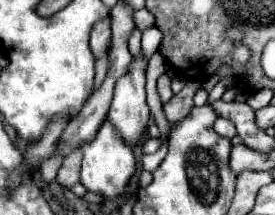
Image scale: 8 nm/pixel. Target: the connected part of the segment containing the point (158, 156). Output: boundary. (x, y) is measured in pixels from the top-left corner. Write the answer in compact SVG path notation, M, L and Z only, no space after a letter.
M166 143L156 151L156 153L152 153L152 155L144 155L142 157L142 167L146 169L146 171L154 171L156 169L156 165L160 165L160 161L164 159L164 155L166 155Z

